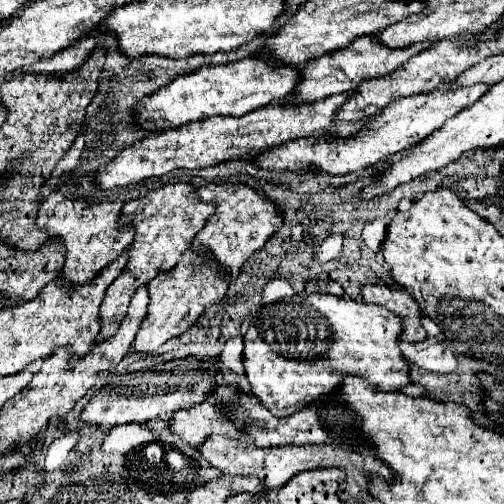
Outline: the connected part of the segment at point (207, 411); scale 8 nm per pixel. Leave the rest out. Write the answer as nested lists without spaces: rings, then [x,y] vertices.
[[[207,401],[177,411],[169,421],[169,431],[193,447],[201,445],[207,437],[215,433],[229,435],[231,439],[243,437],[243,433],[217,407],[209,405]]]

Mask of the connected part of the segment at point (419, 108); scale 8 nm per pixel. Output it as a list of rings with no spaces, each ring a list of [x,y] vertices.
[[[455,81],[443,83],[439,89],[433,89],[431,93],[415,93],[415,97],[403,97],[399,101],[393,101],[387,105],[377,117],[371,119],[367,127],[363,127],[355,137],[319,137],[319,139],[299,139],[289,141],[287,145],[279,145],[271,149],[269,153],[261,153],[255,157],[255,161],[271,171],[299,171],[303,167],[315,167],[329,175],[345,175],[369,165],[375,165],[377,161],[399,153],[407,149],[409,145],[415,145],[423,141],[433,131],[441,129],[447,119],[451,119],[455,113],[461,113],[467,105],[473,105],[485,91],[487,83],[475,83],[471,87],[455,85]]]

